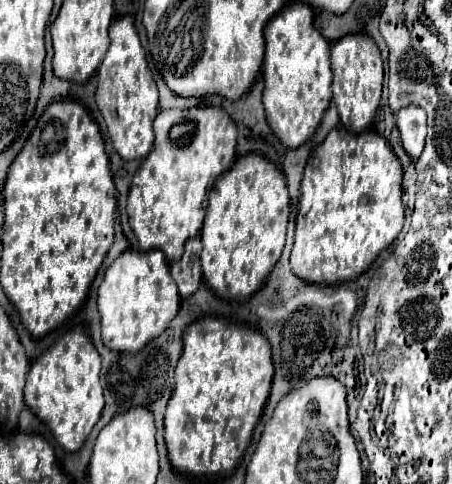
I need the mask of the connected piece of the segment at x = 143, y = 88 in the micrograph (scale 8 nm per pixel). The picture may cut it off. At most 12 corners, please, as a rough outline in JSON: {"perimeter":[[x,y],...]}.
{"perimeter":[[131,16],[97,70],[97,108],[123,160],[153,148],[157,86]]}

